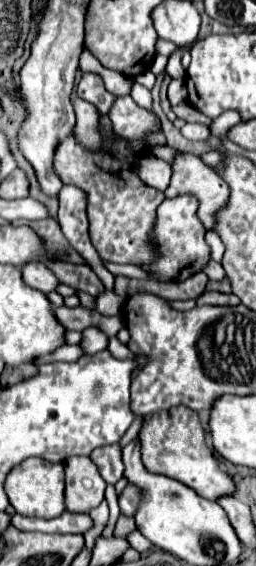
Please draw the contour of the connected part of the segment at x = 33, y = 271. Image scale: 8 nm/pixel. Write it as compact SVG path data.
M31 262L31 264L23 266L23 280L25 280L25 284L29 284L35 290L41 290L43 294L55 292L57 286L61 286L59 278L43 262L39 262L39 264Z

